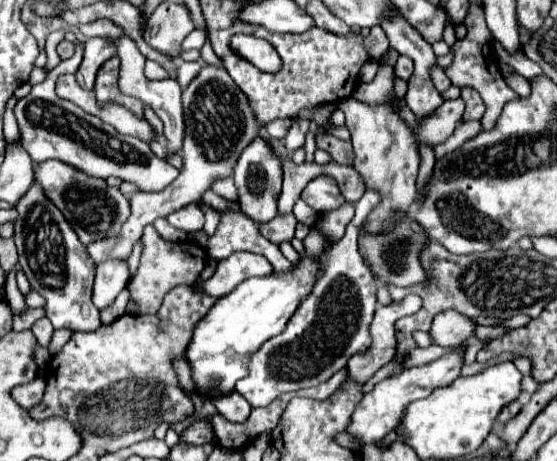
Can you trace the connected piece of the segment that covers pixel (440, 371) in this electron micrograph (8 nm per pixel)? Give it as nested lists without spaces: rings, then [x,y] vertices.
[[[462,344],[462,348],[458,352],[448,352],[430,364],[404,370],[398,376],[392,376],[388,380],[378,382],[374,386],[374,390],[368,392],[364,396],[364,400],[358,404],[358,408],[354,410],[352,424],[350,424],[348,432],[356,440],[362,440],[364,444],[382,440],[390,430],[394,430],[398,426],[398,420],[402,420],[402,412],[406,412],[406,404],[420,400],[420,398],[426,398],[434,388],[448,386],[450,382],[454,382],[460,376],[460,370],[464,366],[464,350],[466,350],[466,344]]]

